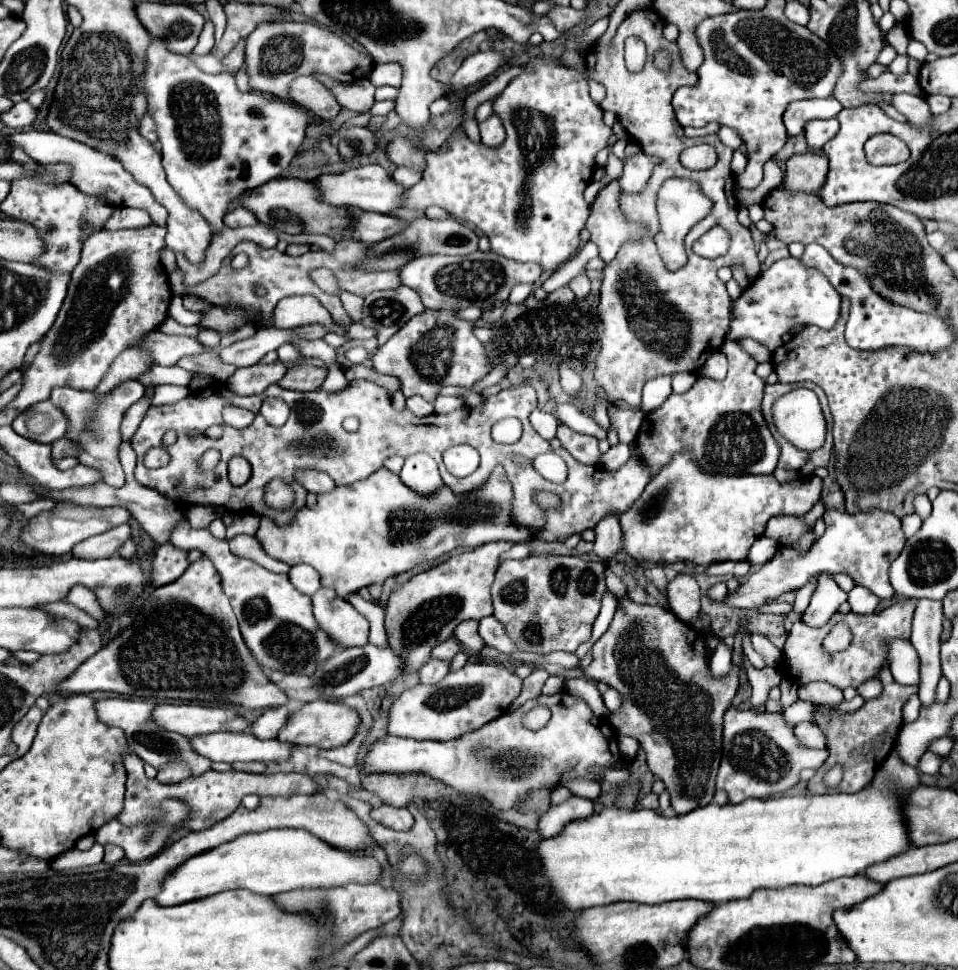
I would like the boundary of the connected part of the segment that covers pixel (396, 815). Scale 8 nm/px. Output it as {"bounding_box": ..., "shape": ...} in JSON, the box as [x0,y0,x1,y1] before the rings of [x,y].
{"bounding_box":[371,805,415,831],"shape":[[[377,805],[371,809],[371,817],[381,823],[383,827],[395,829],[395,831],[409,831],[415,823],[413,815],[407,807],[391,807],[391,805]]]}

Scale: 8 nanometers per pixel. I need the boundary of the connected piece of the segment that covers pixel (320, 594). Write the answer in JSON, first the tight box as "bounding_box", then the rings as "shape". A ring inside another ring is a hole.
{"bounding_box":[311,585,369,647],"shape":[[[321,585],[311,599],[317,623],[341,647],[361,647],[367,643],[369,621],[351,603],[341,599],[333,587]]]}

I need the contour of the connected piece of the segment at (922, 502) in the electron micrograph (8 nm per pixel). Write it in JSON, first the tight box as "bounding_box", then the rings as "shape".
{"bounding_box":[913,495,931,519],"shape":[[[917,495],[917,497],[913,499],[913,505],[915,505],[915,511],[919,513],[921,519],[925,519],[925,517],[931,513],[931,501],[929,501],[927,495]]]}

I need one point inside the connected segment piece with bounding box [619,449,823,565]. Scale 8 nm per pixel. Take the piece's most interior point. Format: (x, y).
(685, 514)

